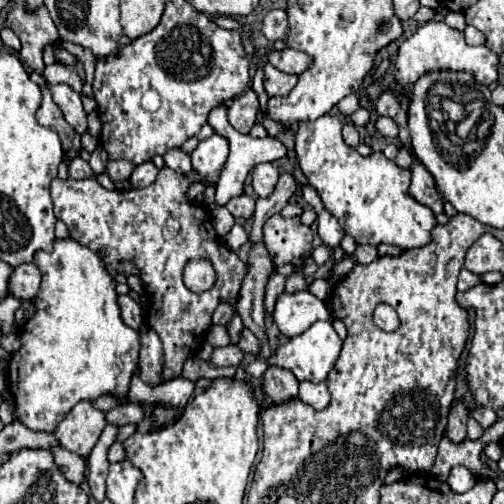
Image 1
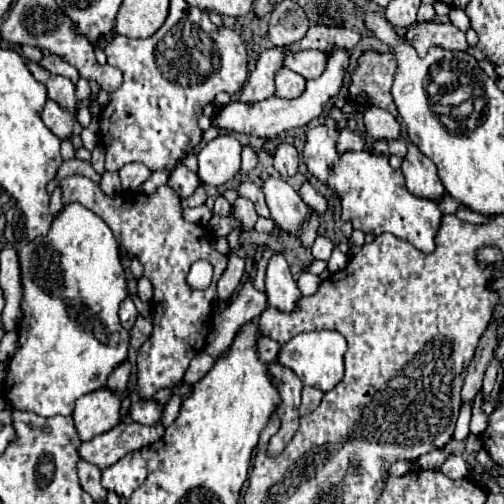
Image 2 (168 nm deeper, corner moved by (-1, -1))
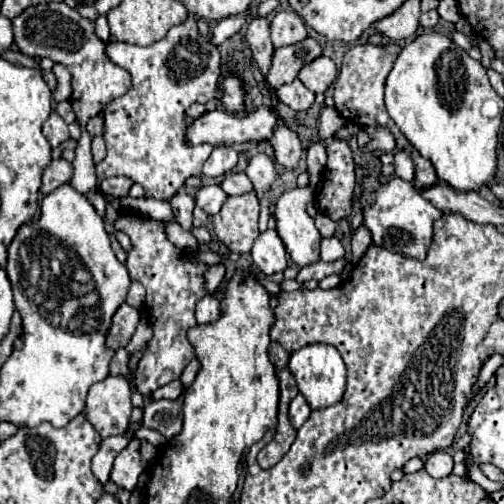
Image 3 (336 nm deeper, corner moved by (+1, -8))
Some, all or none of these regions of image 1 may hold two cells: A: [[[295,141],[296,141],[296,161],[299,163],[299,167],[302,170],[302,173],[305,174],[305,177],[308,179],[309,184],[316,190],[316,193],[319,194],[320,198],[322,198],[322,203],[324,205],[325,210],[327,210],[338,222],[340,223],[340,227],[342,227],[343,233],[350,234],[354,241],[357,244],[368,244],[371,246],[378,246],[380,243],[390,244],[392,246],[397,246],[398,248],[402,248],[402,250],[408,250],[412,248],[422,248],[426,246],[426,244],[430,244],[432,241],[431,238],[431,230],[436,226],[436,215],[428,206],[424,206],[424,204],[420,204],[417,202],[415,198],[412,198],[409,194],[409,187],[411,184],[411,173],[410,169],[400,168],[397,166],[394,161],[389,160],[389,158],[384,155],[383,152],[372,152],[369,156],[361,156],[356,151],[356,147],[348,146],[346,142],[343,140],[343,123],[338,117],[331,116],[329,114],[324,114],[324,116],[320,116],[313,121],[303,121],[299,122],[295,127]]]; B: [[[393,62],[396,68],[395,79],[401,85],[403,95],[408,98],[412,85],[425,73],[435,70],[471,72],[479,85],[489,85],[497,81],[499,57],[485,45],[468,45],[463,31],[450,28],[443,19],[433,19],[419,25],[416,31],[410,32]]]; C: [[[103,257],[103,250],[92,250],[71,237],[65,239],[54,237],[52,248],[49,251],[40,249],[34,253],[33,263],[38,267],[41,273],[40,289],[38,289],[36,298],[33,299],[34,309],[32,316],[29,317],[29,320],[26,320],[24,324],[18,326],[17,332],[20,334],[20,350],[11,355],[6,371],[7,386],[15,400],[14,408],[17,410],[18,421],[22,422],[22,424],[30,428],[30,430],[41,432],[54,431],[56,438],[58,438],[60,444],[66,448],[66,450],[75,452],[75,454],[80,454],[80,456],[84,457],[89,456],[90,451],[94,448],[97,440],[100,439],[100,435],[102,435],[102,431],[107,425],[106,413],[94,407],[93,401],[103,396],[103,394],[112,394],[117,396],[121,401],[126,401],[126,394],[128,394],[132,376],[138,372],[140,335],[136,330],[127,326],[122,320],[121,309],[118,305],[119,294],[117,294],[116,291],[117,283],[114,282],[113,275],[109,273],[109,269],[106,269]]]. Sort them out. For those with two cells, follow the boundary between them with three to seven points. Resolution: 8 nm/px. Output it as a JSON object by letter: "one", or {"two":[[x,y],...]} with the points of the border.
{"A":"one","B":"one","C":{"two":[[92,401],[82,399],[52,430]]}}

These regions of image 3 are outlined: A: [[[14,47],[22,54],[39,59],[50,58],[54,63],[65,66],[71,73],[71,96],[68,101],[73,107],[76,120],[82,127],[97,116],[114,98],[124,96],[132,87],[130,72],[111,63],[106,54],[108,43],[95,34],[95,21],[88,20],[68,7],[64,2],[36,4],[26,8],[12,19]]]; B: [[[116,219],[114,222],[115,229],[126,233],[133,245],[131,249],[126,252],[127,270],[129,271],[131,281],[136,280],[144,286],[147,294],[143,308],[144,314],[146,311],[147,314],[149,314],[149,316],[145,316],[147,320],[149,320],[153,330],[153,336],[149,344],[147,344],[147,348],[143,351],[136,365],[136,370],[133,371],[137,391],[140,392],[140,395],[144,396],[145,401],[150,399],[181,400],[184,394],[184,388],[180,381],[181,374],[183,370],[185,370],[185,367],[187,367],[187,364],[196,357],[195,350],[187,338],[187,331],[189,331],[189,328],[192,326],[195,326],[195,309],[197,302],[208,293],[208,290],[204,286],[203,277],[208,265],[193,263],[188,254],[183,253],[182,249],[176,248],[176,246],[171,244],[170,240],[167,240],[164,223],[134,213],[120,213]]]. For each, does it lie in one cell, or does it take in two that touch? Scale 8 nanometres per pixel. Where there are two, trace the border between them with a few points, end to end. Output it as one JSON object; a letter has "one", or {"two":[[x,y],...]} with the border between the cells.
{"A":"one","B":{"two":[[179,379],[174,379],[157,387],[149,395],[150,398]]}}

